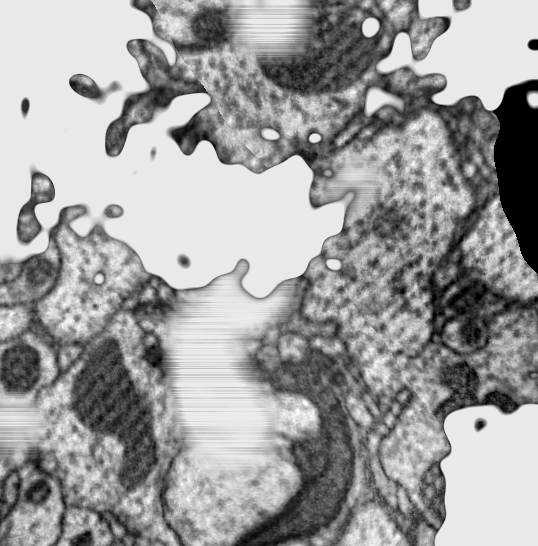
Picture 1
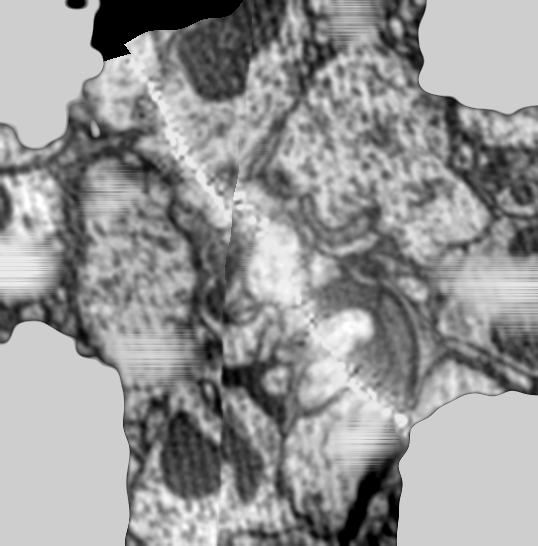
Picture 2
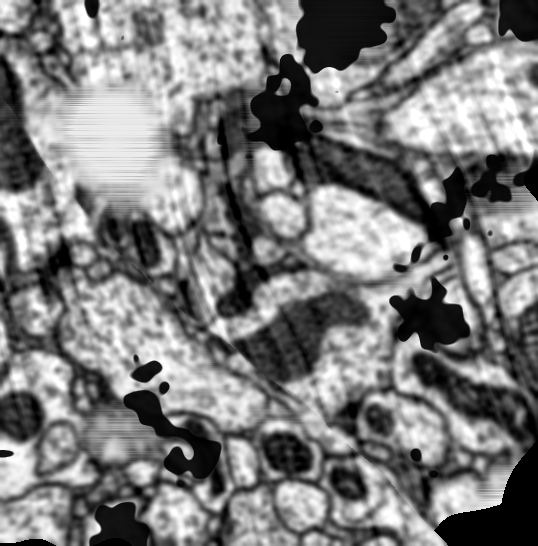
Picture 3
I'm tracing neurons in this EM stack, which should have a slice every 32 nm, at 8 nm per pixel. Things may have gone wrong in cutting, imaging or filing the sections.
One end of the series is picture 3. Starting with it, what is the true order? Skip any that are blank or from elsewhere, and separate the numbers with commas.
3, 1, 2

